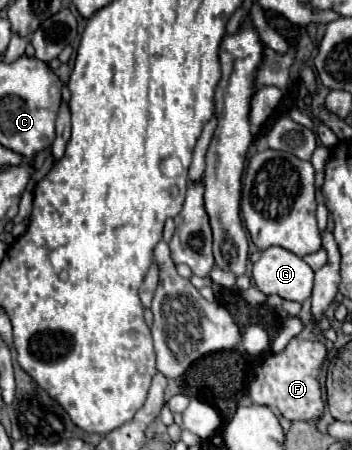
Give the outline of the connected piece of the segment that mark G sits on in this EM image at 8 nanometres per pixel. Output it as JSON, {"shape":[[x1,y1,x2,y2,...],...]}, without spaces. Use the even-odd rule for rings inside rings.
{"shape":[[271,246,271,248,263,250,261,258,253,264,253,280,255,280,255,286,263,294,275,294,275,296,281,296,283,300,293,300,293,302,307,300,313,290,311,266,301,256,297,256,285,248,279,248,279,246]]}

